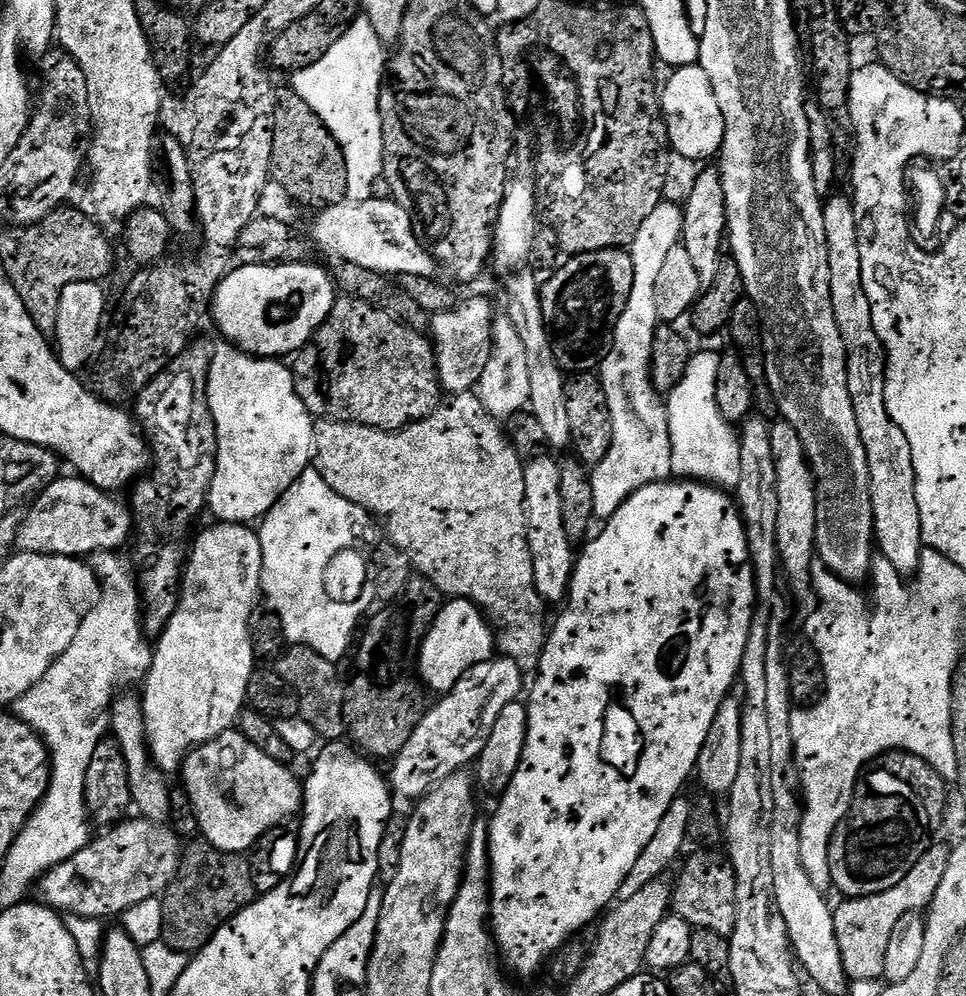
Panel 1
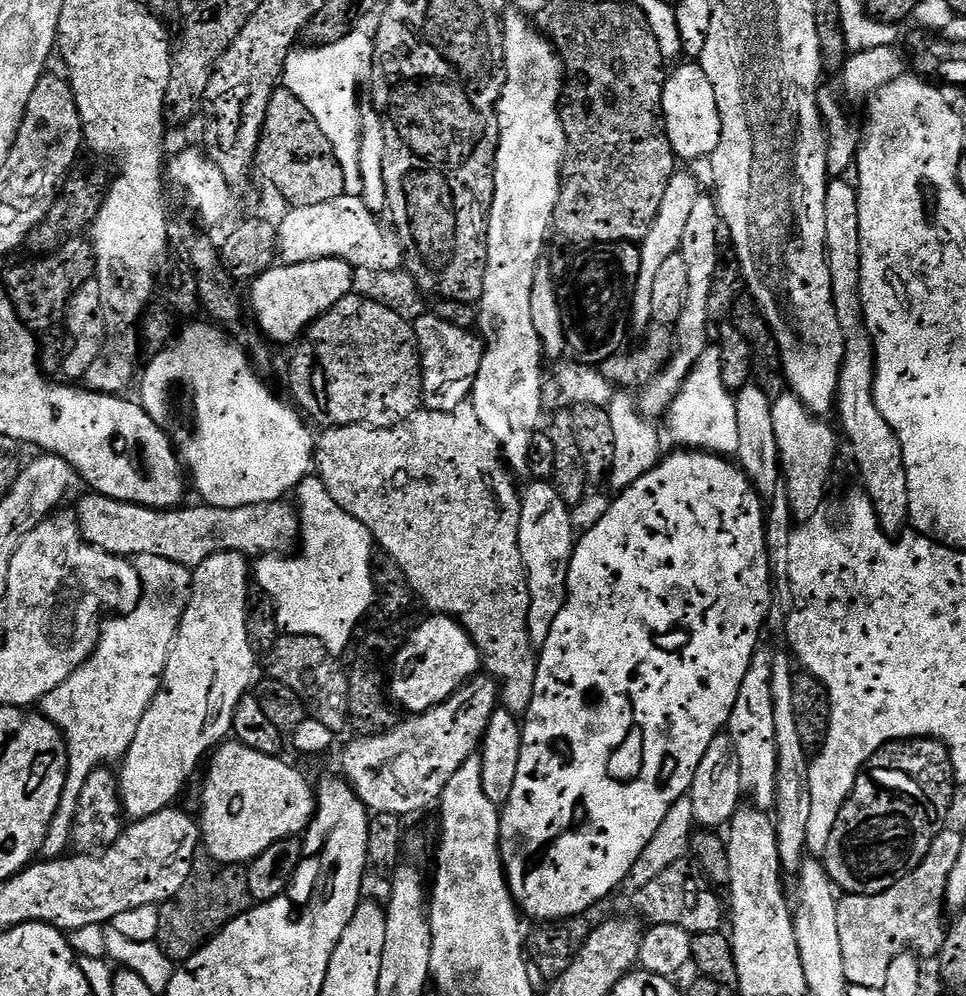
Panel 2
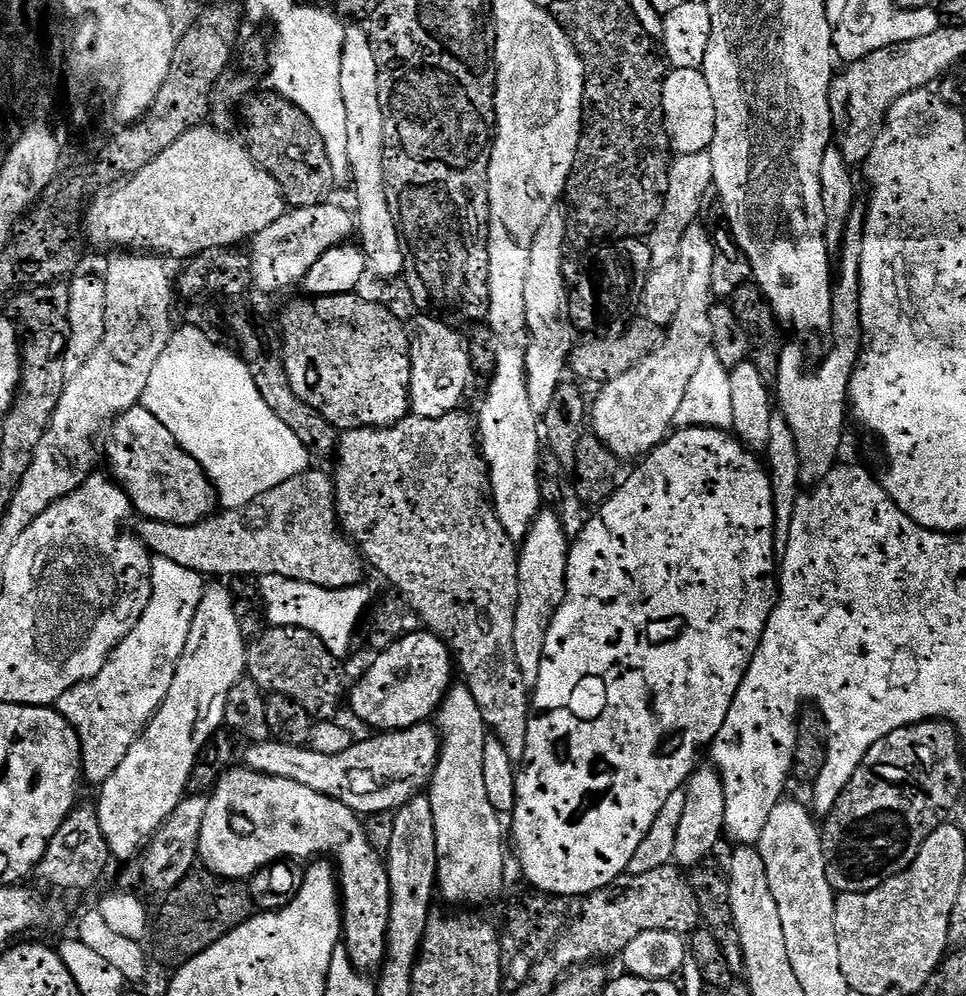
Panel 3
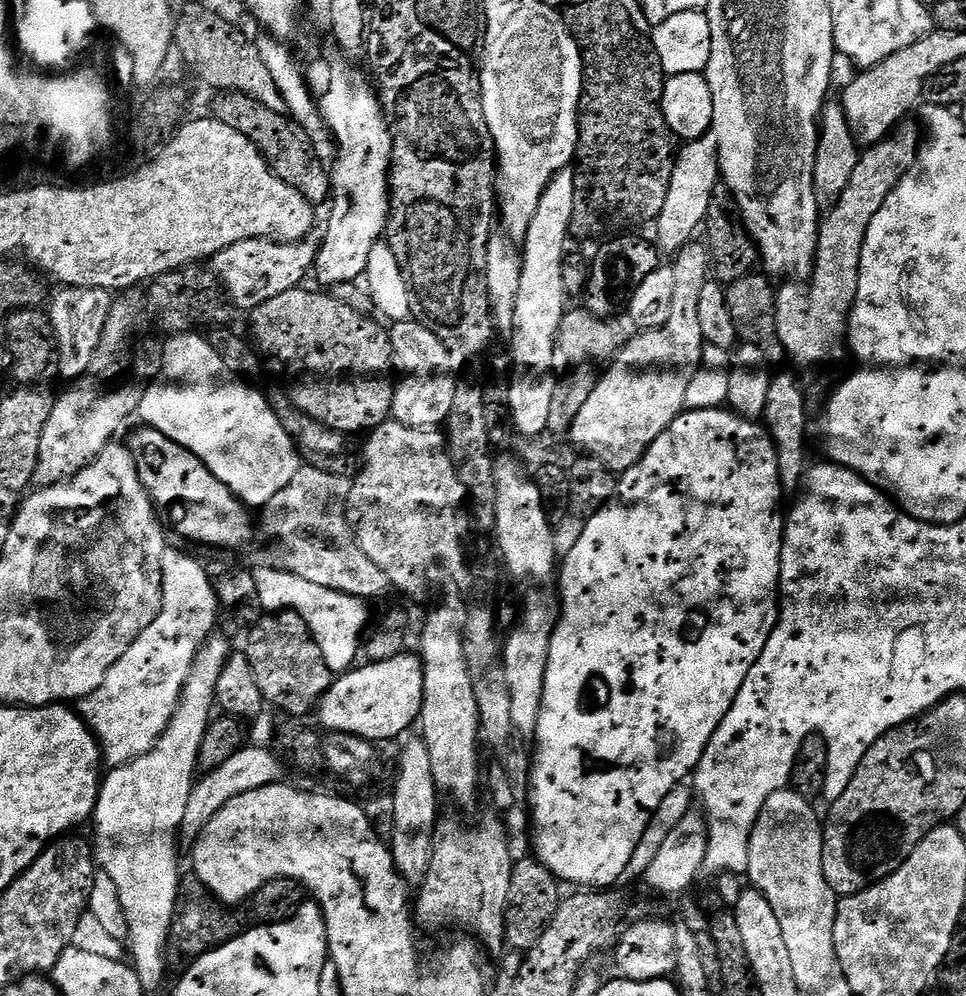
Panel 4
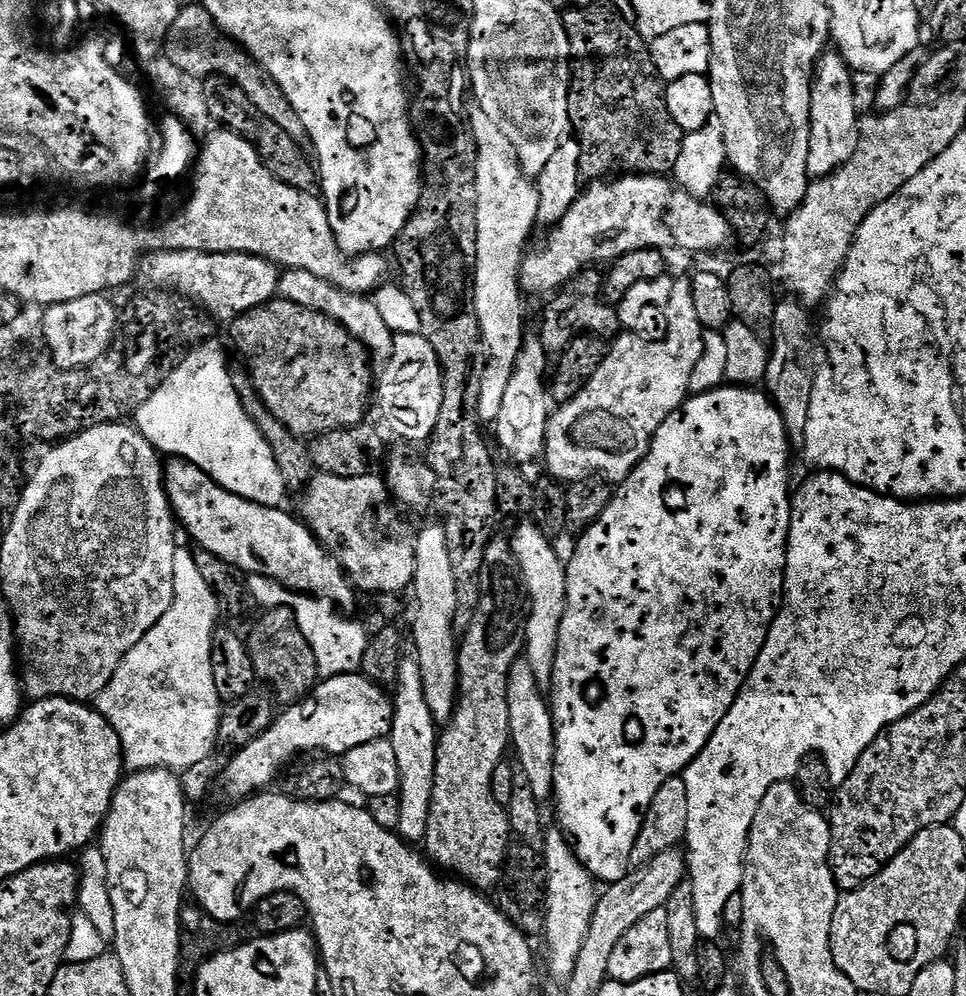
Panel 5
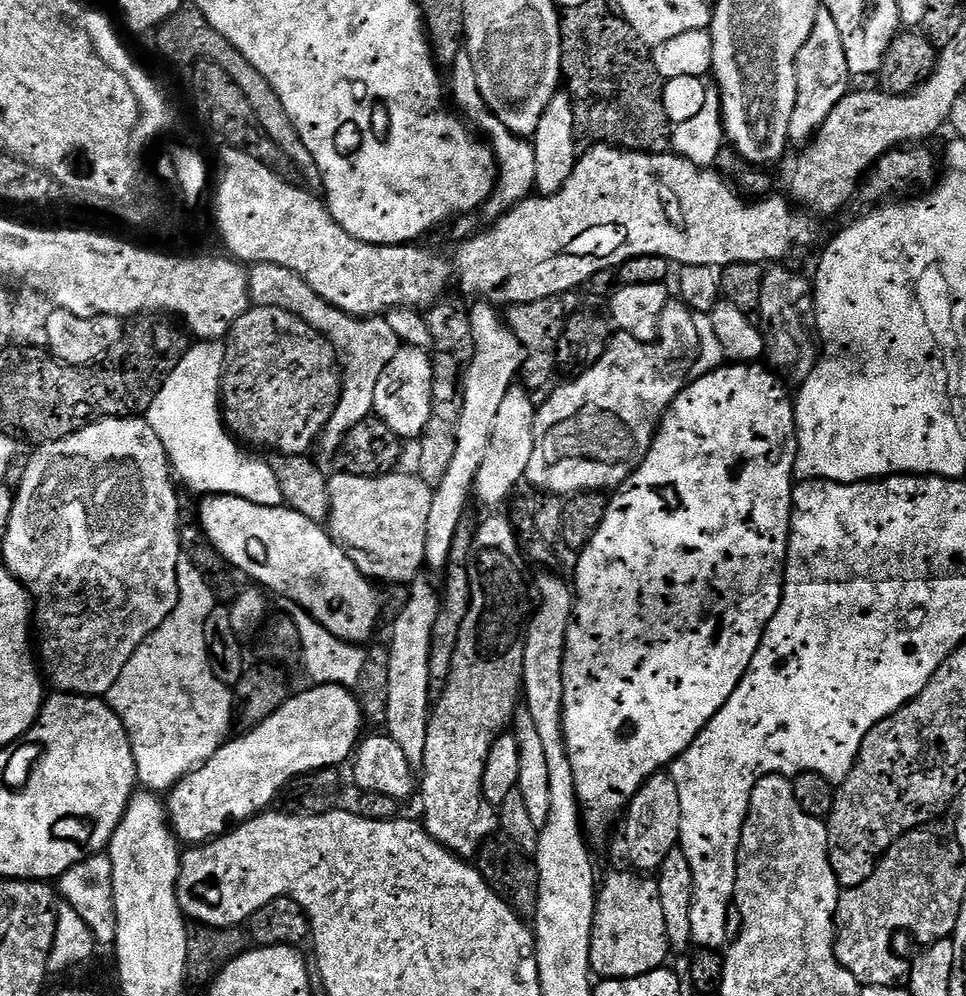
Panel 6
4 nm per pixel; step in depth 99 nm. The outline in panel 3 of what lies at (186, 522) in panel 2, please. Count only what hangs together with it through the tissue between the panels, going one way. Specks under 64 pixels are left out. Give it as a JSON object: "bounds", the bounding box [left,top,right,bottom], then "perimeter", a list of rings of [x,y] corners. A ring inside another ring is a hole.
{"bounds":[138,470,366,588],"perimeter":[[[305,470],[299,472],[294,478],[282,482],[282,486],[274,486],[274,490],[266,490],[266,494],[258,494],[258,498],[254,498],[254,502],[250,502],[241,508],[217,511],[194,526],[174,526],[173,524],[158,522],[157,520],[144,520],[141,523],[141,528],[138,529],[138,535],[141,542],[147,546],[153,556],[170,558],[170,562],[178,562],[178,566],[186,566],[186,570],[194,570],[199,576],[205,578],[211,578],[211,576],[253,576],[253,578],[281,576],[282,578],[290,578],[291,580],[306,582],[307,584],[322,586],[323,588],[355,588],[361,583],[360,579],[364,576],[364,568],[366,569],[365,561],[362,559],[361,553],[357,550],[353,541],[345,535],[340,527],[340,521],[336,515],[336,485],[333,477],[329,473],[327,476],[324,472],[312,471]]]}

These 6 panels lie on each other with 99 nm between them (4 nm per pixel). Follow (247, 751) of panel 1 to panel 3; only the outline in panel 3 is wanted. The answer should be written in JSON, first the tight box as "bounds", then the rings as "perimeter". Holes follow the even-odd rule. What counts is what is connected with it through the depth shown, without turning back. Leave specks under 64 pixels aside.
{"bounds":[198,766,392,969],"perimeter":[[[233,766],[221,776],[208,796],[206,818],[202,818],[198,860],[207,871],[222,876],[225,880],[244,882],[259,868],[267,868],[277,862],[308,862],[320,857],[331,858],[338,869],[338,883],[342,893],[342,940],[348,957],[352,959],[355,968],[379,969],[388,950],[392,891],[385,857],[376,852],[374,846],[370,846],[361,817],[351,812],[342,802],[326,794],[318,794],[318,790],[302,786],[302,782],[290,782],[290,778],[267,776],[243,766]]]}

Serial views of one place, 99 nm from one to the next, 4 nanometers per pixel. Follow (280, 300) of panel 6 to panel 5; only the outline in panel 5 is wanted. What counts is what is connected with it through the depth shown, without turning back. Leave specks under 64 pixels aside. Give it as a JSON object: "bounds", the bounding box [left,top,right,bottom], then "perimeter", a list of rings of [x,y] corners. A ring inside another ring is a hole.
{"bounds":[279,268,394,349],"perimeter":[[[290,268],[280,273],[279,299],[289,300],[298,306],[306,306],[315,312],[326,314],[331,320],[336,320],[355,340],[361,340],[365,348],[391,349],[394,333],[386,321],[378,314],[378,306],[375,299],[364,294],[343,292],[338,286],[318,278],[318,274],[310,274],[310,270],[298,270]]]}

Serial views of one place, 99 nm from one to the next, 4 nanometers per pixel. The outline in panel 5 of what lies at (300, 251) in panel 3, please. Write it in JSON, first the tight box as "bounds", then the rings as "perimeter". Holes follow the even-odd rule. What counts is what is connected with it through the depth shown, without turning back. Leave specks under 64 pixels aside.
{"bounds":[138,252,281,322],"perimeter":[[[154,252],[145,255],[138,265],[145,285],[156,290],[171,290],[195,300],[217,321],[231,322],[243,312],[267,304],[277,295],[281,269],[261,256],[245,252]]]}

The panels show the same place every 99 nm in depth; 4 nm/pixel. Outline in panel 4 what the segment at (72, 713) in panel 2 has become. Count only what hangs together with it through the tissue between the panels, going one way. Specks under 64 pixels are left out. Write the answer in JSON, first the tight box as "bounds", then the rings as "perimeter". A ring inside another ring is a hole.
{"bounds":[78,546,217,769],"perimeter":[[[168,546],[162,554],[162,574],[162,606],[158,618],[154,618],[154,622],[150,622],[150,626],[138,634],[130,650],[126,650],[126,654],[122,654],[122,658],[110,666],[102,686],[98,686],[98,690],[94,690],[78,704],[80,717],[88,723],[88,729],[100,741],[102,760],[109,769],[121,768],[123,764],[138,759],[155,746],[180,704],[180,695],[192,673],[196,655],[217,629],[216,589],[213,577],[208,577],[207,570],[194,557]]]}

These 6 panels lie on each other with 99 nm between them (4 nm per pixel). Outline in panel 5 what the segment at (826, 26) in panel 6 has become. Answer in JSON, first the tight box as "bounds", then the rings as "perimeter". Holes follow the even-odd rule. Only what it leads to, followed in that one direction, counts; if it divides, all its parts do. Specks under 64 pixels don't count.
{"bounds":[806,50,858,177],"perimeter":[[[825,50],[820,53],[812,73],[810,114],[806,129],[809,177],[828,176],[852,157],[854,129],[858,124],[856,88],[852,85],[852,79],[854,73],[839,51]]]}

